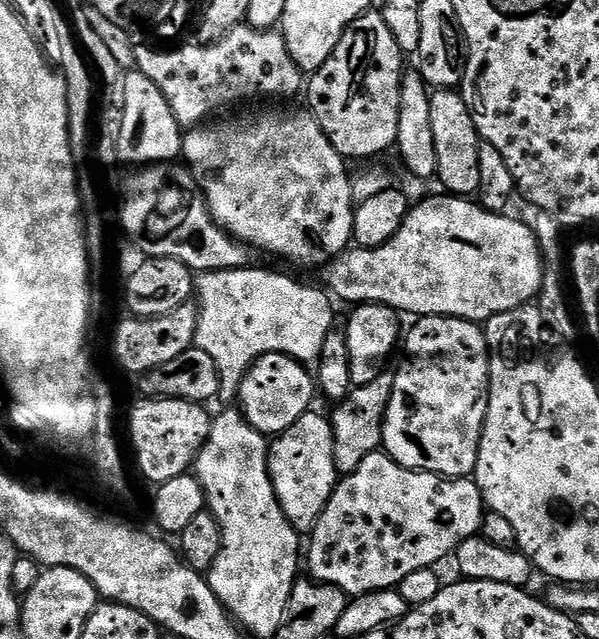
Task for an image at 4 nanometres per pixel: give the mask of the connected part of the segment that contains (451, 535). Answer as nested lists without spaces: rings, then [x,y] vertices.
[[[377,451],[366,455],[366,459],[362,459],[362,463],[358,463],[358,467],[347,475],[339,478],[336,489],[330,495],[330,499],[326,503],[326,507],[322,511],[322,515],[318,519],[318,523],[312,529],[310,540],[312,546],[306,549],[306,569],[309,569],[311,580],[321,581],[327,585],[338,587],[343,593],[347,593],[349,598],[361,597],[364,593],[373,593],[379,589],[396,589],[408,575],[414,571],[422,571],[423,569],[431,569],[439,566],[438,563],[443,557],[451,558],[455,554],[456,548],[460,546],[466,539],[477,536],[481,532],[484,524],[484,515],[486,506],[484,497],[479,491],[475,480],[472,479],[449,479],[439,477],[436,473],[421,473],[418,469],[407,469],[399,465],[394,458],[389,457],[383,451]]]

